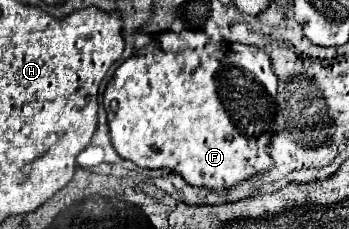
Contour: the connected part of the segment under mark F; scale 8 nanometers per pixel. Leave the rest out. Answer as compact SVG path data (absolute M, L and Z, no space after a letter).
M182 30L182 32L160 32L152 36L152 44L138 50L136 56L128 58L122 66L118 66L118 70L114 72L114 78L110 80L106 94L104 94L104 108L108 112L108 126L110 126L110 138L112 144L116 148L116 152L134 162L136 166L142 168L166 168L172 172L178 172L182 176L182 180L190 186L196 188L206 188L210 192L220 192L220 190L230 190L236 184L248 180L250 176L262 172L262 170L270 170L274 168L274 160L268 154L268 146L276 134L274 130L274 122L278 116L278 106L276 106L276 90L278 90L278 76L276 72L272 72L272 62L268 58L268 54L264 54L262 50L254 48L254 46L246 46L246 44L238 44L238 42L214 42L212 38L208 38L204 32L192 32L192 30Z

